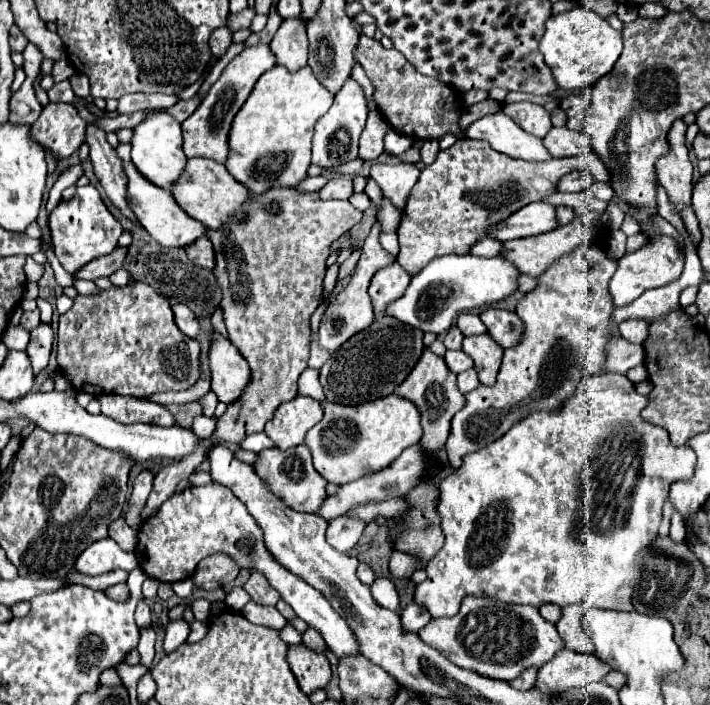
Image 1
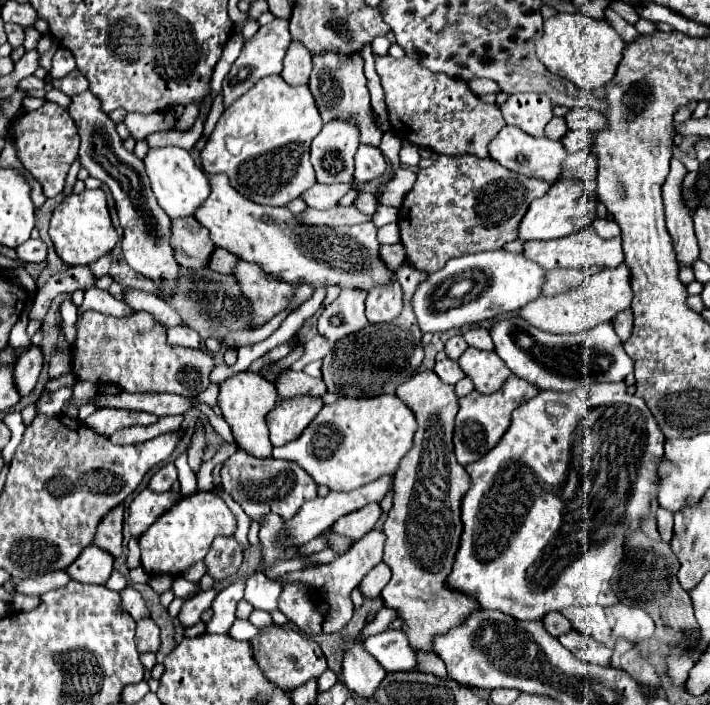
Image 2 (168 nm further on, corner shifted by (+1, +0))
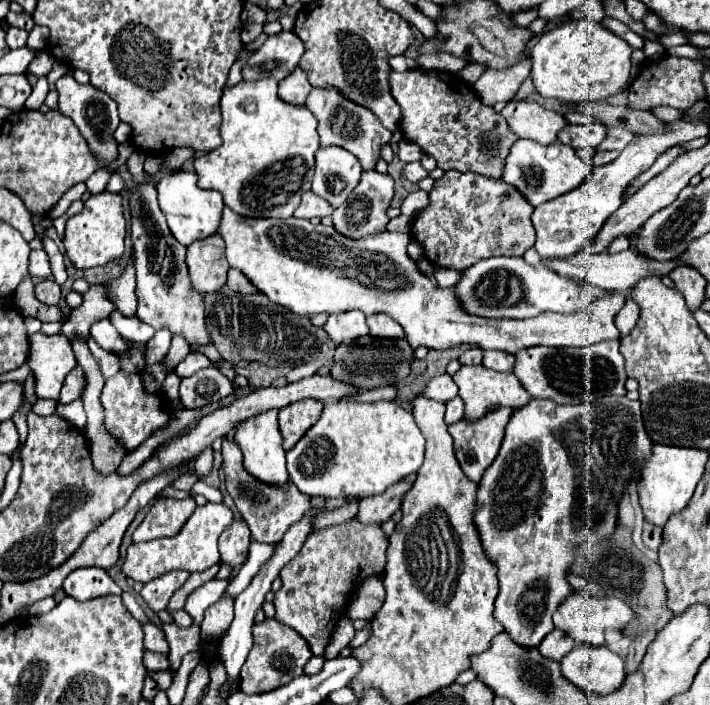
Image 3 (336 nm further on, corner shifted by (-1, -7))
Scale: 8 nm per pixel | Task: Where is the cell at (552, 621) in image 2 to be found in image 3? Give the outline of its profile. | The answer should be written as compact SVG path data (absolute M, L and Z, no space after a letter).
M553 629L539 645L539 653L551 661L561 661L571 649L575 649L579 643L575 643L567 633Z

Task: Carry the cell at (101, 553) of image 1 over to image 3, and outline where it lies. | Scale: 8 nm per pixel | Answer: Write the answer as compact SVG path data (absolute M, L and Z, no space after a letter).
M99 567L75 569L63 583L63 591L77 601L89 601L103 595L121 595L123 591L117 583L107 575L107 571Z

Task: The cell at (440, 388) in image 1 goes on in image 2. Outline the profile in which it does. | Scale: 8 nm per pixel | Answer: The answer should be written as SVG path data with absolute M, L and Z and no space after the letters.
M421 370L421 372L413 374L413 378L409 378L405 384L401 384L395 394L413 410L419 430L415 434L413 448L401 460L399 470L395 472L395 480L393 480L393 490L395 490L393 506L383 524L383 534L387 536L383 562L391 568L393 578L383 588L381 596L385 600L385 606L399 610L399 616L405 620L403 630L409 636L411 648L423 648L423 650L433 652L431 638L435 634L445 634L449 628L459 626L473 610L479 608L475 604L475 600L471 600L469 596L443 588L445 576L451 572L453 556L457 552L459 536L461 536L461 518L459 518L461 496L469 488L469 476L463 470L463 466L457 464L455 454L453 454L453 420L457 414L459 398L457 398L453 386L441 382L437 378L437 374L433 374L433 370Z

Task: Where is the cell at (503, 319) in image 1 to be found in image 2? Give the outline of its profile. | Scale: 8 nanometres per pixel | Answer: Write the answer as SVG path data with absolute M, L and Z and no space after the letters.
M511 316L511 318L495 322L489 328L489 334L495 342L495 352L499 354L501 360L505 360L509 370L513 374L533 382L541 390L567 392L567 378L577 380L581 384L587 384L587 382L623 382L623 378L635 370L635 362L633 362L633 358L629 358L629 354L625 354L623 342L615 334L611 320L601 322L601 326L595 326L587 332L581 332L581 334L549 334L549 332L537 330L535 326L529 326L529 322L521 322L521 318L517 318L517 316Z

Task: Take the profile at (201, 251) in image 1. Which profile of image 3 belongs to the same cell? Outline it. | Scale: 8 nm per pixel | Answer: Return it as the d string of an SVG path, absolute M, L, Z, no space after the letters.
M229 269L227 287L233 289L233 291L237 291L237 293L243 293L243 295L247 295L247 293L249 293L249 295L259 293L259 291L255 289L255 285L253 285L241 271L237 271L237 269Z

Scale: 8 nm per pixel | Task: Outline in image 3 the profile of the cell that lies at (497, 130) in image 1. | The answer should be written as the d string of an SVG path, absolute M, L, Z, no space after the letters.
M519 139L511 149L511 155L507 157L503 181L515 185L519 193L523 193L523 197L529 201L529 205L537 207L563 193L569 193L579 183L583 183L589 175L591 175L591 165L585 163L571 147L559 141L551 145L539 145L531 139Z

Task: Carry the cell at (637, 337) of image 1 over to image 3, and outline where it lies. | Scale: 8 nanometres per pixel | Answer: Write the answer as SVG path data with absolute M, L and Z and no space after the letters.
M627 297L623 309L621 309L621 311L617 313L617 317L615 317L615 325L617 325L617 329L621 331L621 337L629 335L629 331L631 331L631 329L635 327L635 323L637 323L637 319L639 319L639 305L637 305L631 297Z

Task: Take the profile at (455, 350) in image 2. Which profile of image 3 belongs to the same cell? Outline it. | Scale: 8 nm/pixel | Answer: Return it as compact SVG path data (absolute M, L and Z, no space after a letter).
M473 347L473 349L465 351L465 353L459 357L459 361L461 361L463 365L481 365L481 361L483 361L483 351L477 349L477 347Z

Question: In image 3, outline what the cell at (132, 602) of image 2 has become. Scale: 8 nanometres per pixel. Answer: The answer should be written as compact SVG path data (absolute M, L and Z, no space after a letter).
M147 623L143 625L143 633L145 633L145 649L153 651L153 653L169 653L169 643L163 635L163 631L155 625L155 623Z

